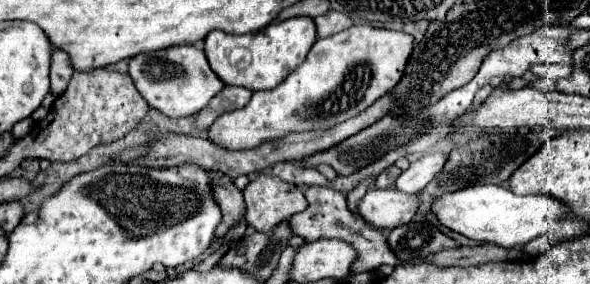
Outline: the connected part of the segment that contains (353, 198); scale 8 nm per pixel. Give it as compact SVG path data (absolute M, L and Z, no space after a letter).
M368 177L368 179L364 179L364 183L360 183L358 187L354 187L350 193L348 193L348 207L352 209L352 213L360 219L360 213L358 213L358 203L360 203L360 199L364 197L364 193L372 187L372 183L374 183L374 177Z

